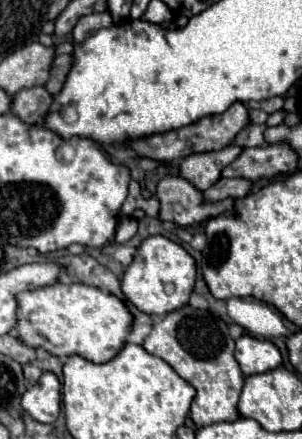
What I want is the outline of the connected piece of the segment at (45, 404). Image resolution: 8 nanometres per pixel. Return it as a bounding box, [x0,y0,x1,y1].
[22,373,60,423]

